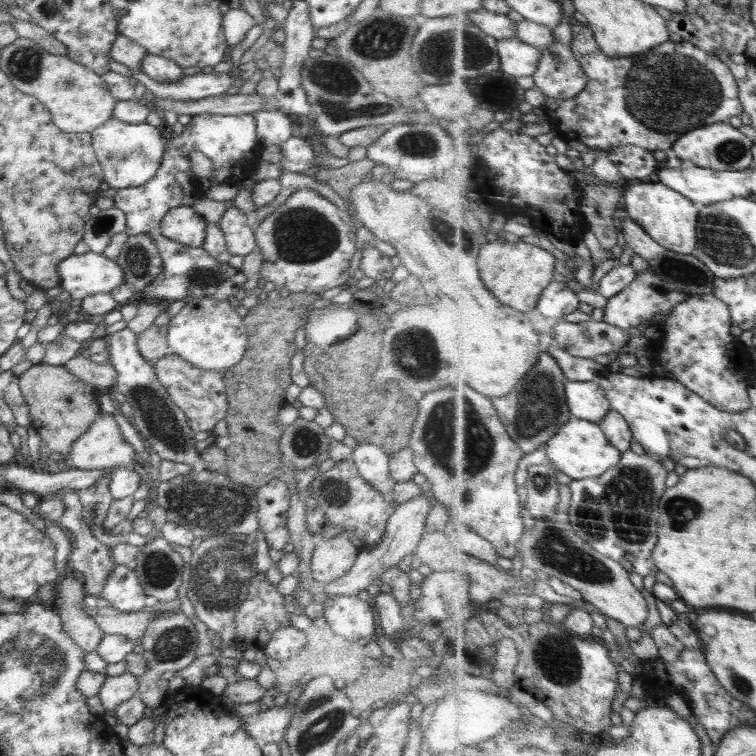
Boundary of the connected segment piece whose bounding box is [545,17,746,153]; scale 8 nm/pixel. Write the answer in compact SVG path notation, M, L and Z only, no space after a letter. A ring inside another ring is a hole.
M574 17L572 30L573 41L570 45L588 74L588 86L584 92L571 99L546 97L545 104L550 124L554 124L554 128L566 142L578 140L588 147L609 152L622 148L623 145L634 144L655 153L670 150L688 132L711 124L728 122L732 116L740 116L746 111L740 97L739 81L732 73L731 66L694 43L686 40L668 41L634 58L612 58L599 45L592 27Z

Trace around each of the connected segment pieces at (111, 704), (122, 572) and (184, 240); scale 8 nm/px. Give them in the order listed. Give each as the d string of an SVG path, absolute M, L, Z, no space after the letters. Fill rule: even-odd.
M128 671L119 676L108 676L105 681L97 695L105 710L114 710L120 703L138 694L138 677Z
M116 565L101 590L105 606L124 612L136 612L146 607L146 597L142 579L137 577L134 566Z
M188 205L170 208L160 223L159 232L170 240L198 248L203 246L207 222Z

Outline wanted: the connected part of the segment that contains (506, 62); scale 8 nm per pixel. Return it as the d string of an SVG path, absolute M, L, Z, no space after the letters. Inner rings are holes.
M499 39L503 70L514 77L534 77L542 62L542 51L537 46L515 39Z

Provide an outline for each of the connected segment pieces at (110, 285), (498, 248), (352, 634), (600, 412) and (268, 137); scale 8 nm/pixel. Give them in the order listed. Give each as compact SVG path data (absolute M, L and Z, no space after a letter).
M89 251L61 260L57 266L60 288L71 298L109 293L125 282L125 272L116 260Z
M505 237L487 244L479 258L482 280L503 301L522 312L537 308L540 299L554 280L556 256L540 246L524 242L519 238Z
M333 595L324 602L324 618L330 622L334 634L340 634L348 640L360 640L366 636L372 636L376 632L377 617L372 600L364 601L354 596Z
M596 379L592 381L569 380L567 396L573 417L600 424L610 412L613 412L608 394L604 392Z
M279 108L253 112L256 121L257 142L264 147L281 145L292 136L292 123L288 114Z

